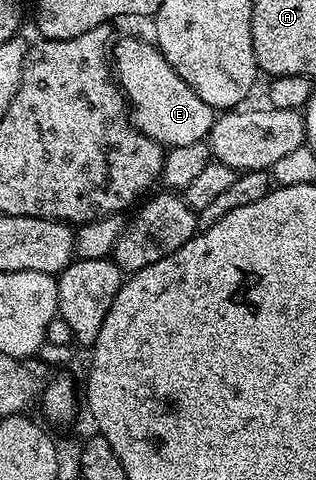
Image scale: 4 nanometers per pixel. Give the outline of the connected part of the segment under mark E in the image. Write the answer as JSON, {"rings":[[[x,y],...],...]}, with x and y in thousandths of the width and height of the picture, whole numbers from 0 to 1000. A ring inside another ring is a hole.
{"rings":[[[396,77],[364,94],[351,102],[351,135],[415,229],[415,258],[513,306],[652,292],[680,250],[680,229],[642,215],[642,206],[630,206],[566,156],[554,156],[547,142],[509,123],[494,92],[481,83]]]}

